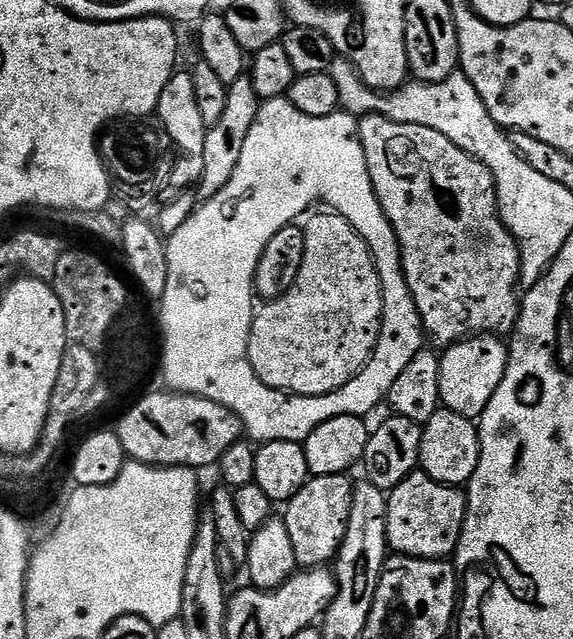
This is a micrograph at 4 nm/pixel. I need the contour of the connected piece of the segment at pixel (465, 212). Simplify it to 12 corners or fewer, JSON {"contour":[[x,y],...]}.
{"contour":[[427,125],[357,128],[430,344],[508,336],[492,173]]}

